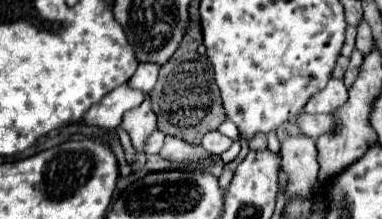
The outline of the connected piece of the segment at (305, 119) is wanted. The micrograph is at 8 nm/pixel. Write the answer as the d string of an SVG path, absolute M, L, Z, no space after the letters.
M301 113L297 117L297 127L303 135L309 137L319 137L319 133L327 133L331 129L335 129L335 121L331 115L309 115L309 113Z

